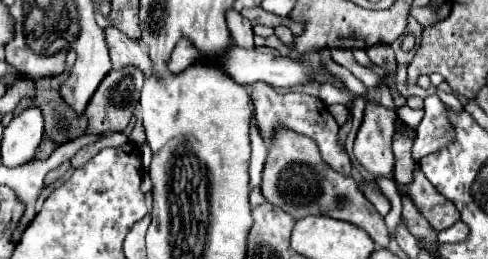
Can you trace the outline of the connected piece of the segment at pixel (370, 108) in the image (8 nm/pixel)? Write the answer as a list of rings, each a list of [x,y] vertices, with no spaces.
[[[368,104],[364,122],[354,140],[354,156],[374,178],[394,178],[392,136],[396,112],[386,106]]]

